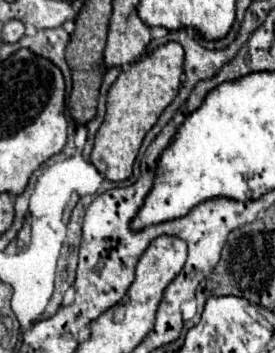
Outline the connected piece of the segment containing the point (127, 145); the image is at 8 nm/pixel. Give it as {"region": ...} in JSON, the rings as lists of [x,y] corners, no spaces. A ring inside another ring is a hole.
{"region":[[[166,42],[148,52],[144,58],[122,68],[120,76],[108,90],[106,118],[100,130],[96,132],[94,148],[90,154],[90,162],[104,178],[112,182],[122,182],[132,174],[132,166],[146,132],[156,124],[162,110],[178,94],[180,76],[184,72],[182,66],[184,66],[182,46],[178,42]]]}

